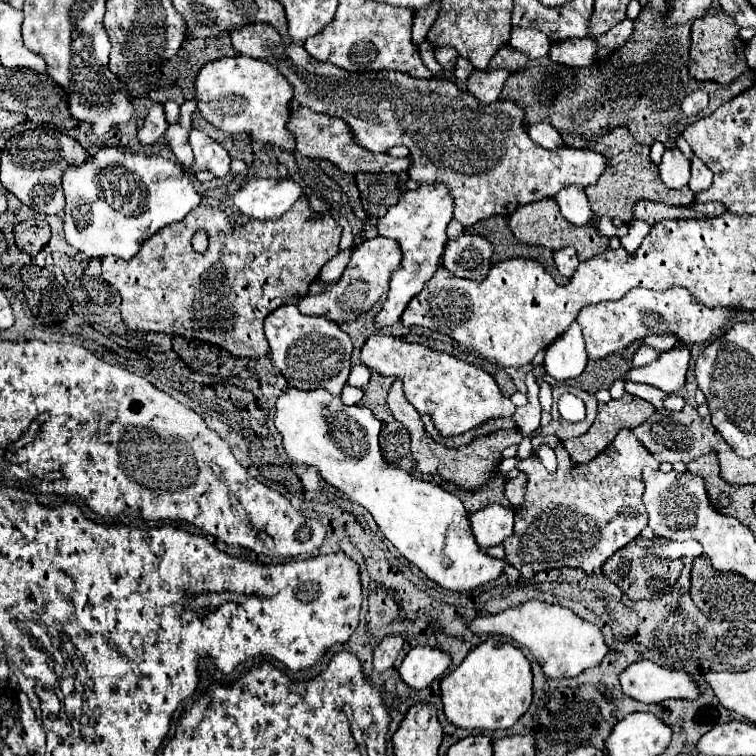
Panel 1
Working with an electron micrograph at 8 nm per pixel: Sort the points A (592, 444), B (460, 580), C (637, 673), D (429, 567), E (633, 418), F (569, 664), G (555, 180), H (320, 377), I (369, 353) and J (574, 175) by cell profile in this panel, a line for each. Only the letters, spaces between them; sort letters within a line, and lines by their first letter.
A E
B D
C
F
G J
H
I

